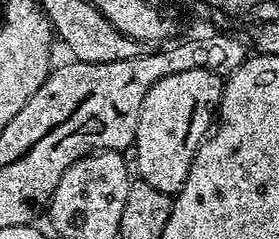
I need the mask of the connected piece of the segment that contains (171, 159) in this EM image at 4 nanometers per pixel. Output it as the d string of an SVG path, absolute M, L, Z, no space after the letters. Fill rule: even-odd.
M205 67L202 69L186 69L186 73L174 73L159 79L157 83L152 86L146 93L146 97L142 101L142 109L138 113L138 129L136 130L136 146L138 147L138 159L134 166L134 171L139 178L146 181L146 185L154 185L154 189L162 189L162 193L175 196L182 189L182 185L186 181L186 177L190 173L190 165L194 161L197 149L200 148L201 143L204 142L206 136L213 130L214 120L218 115L218 108L220 106L220 98L224 92L224 83L221 76L210 73Z

